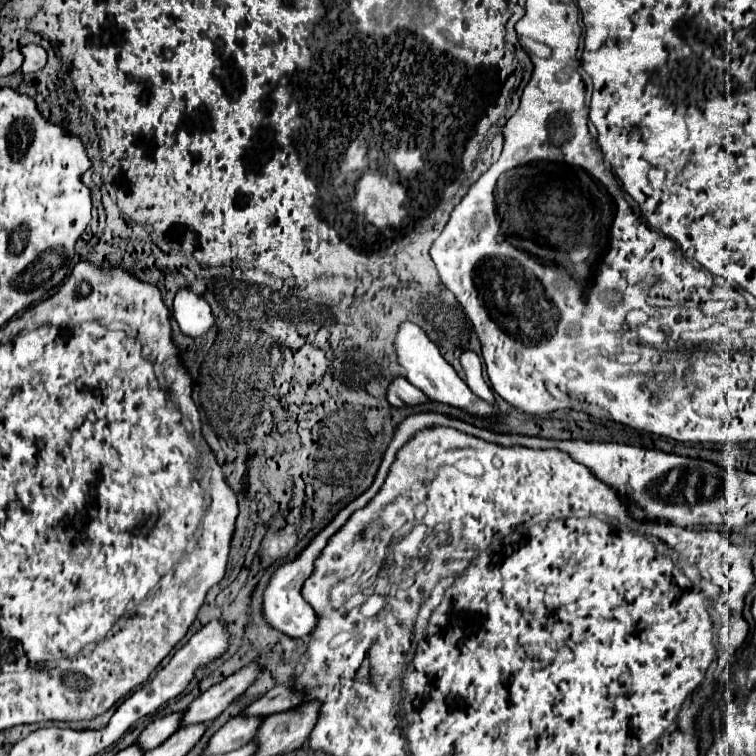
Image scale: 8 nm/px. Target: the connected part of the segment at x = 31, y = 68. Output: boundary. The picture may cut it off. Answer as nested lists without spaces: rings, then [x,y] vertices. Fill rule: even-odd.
[[[26,44],[20,48],[22,54],[24,54],[24,64],[22,64],[22,72],[28,74],[28,72],[38,72],[44,68],[46,64],[46,50],[42,46],[36,46],[36,44]]]

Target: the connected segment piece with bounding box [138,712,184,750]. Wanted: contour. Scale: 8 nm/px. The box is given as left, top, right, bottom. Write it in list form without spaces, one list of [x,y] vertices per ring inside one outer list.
[[[174,712],[162,718],[156,718],[138,738],[138,744],[142,746],[142,750],[152,750],[156,746],[160,746],[164,740],[168,740],[176,730],[180,730],[180,720],[182,720],[184,712]]]

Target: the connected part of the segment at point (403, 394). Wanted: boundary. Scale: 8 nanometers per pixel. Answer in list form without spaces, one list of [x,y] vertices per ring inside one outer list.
[[[396,378],[388,388],[388,402],[394,408],[404,408],[404,406],[426,404],[430,400],[426,396],[422,396],[420,390],[416,386],[412,386],[406,378]]]

